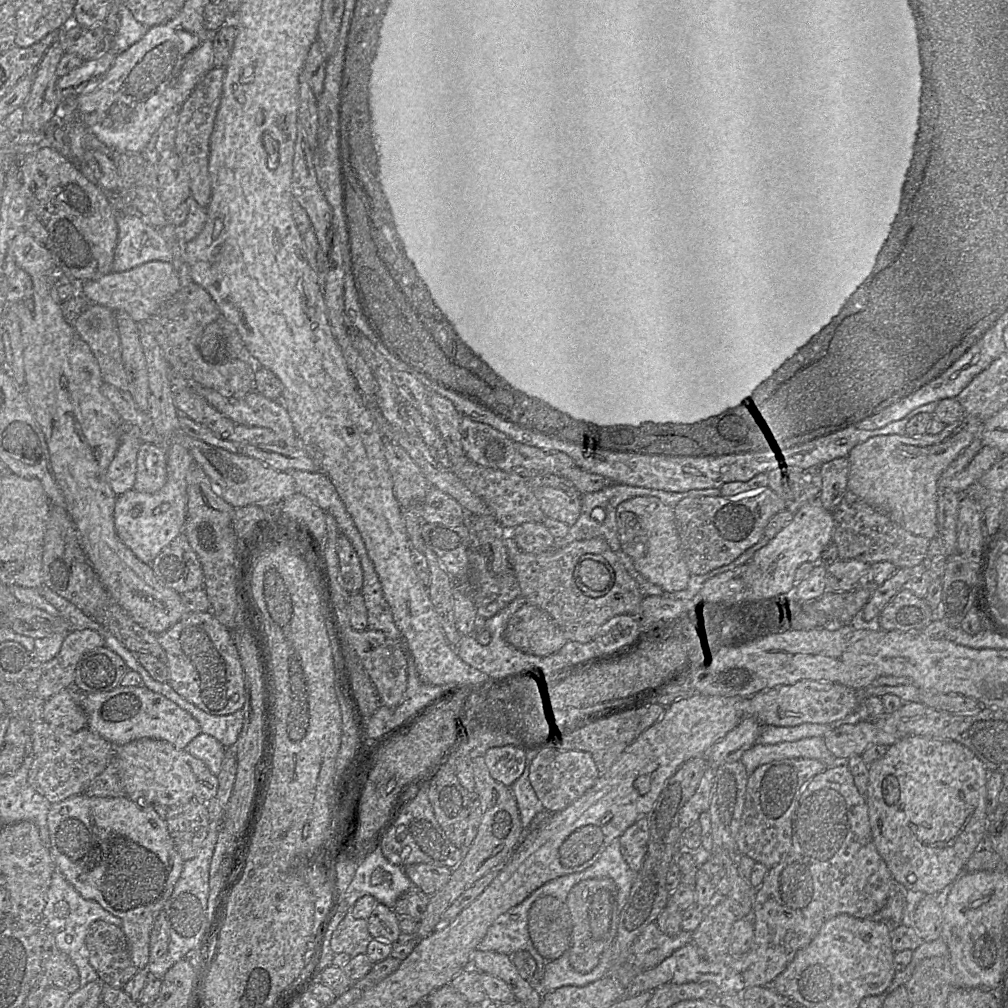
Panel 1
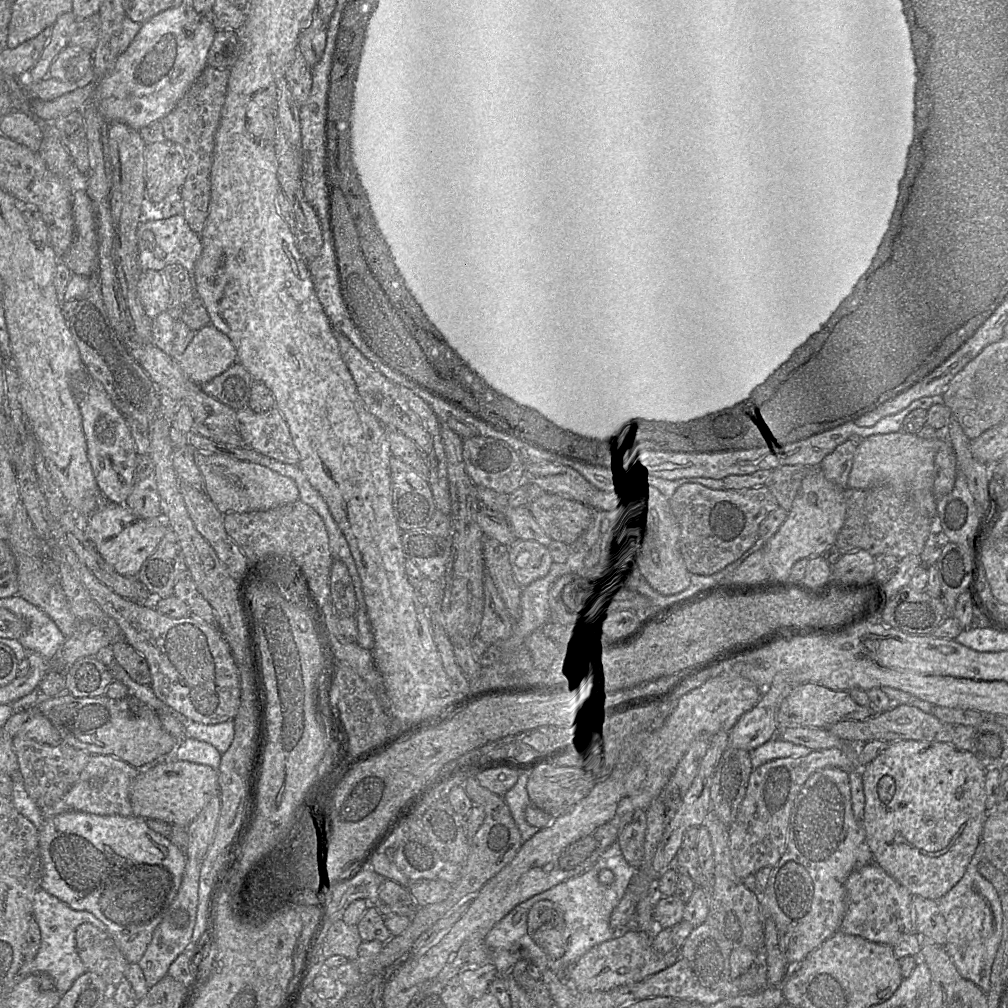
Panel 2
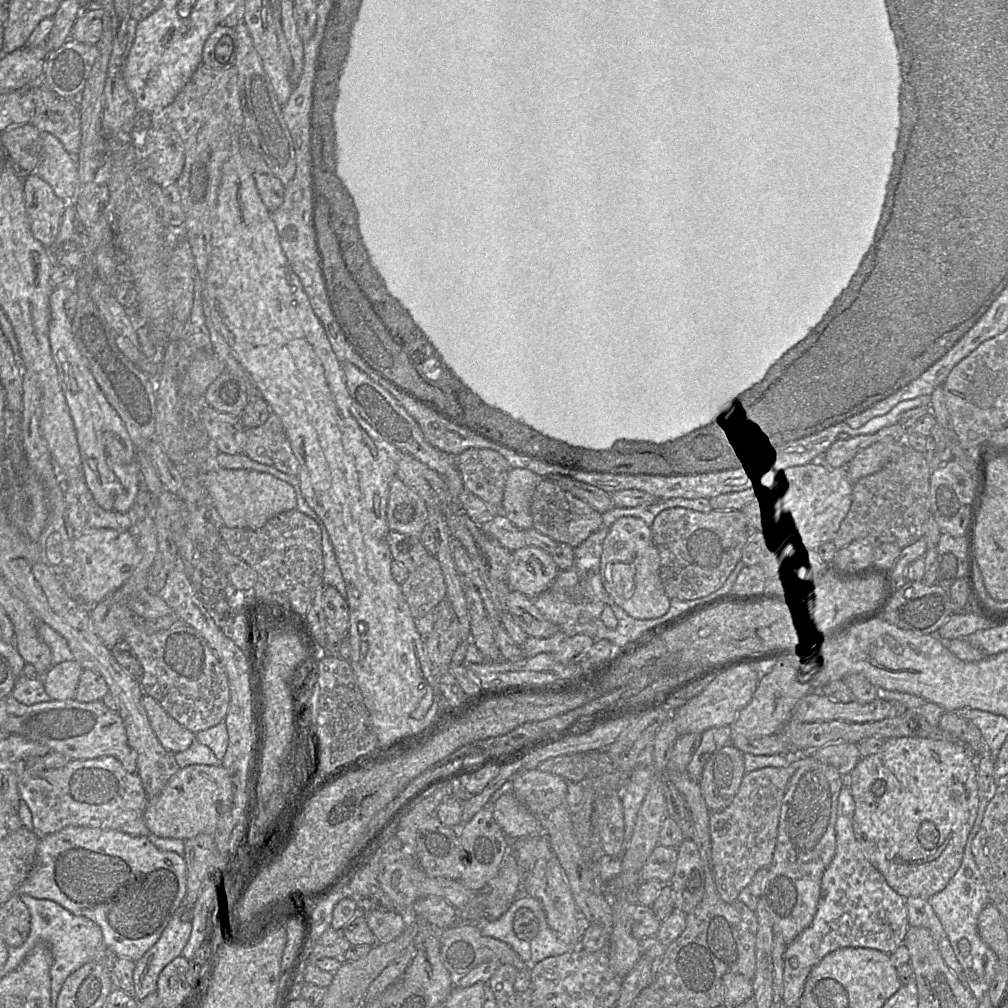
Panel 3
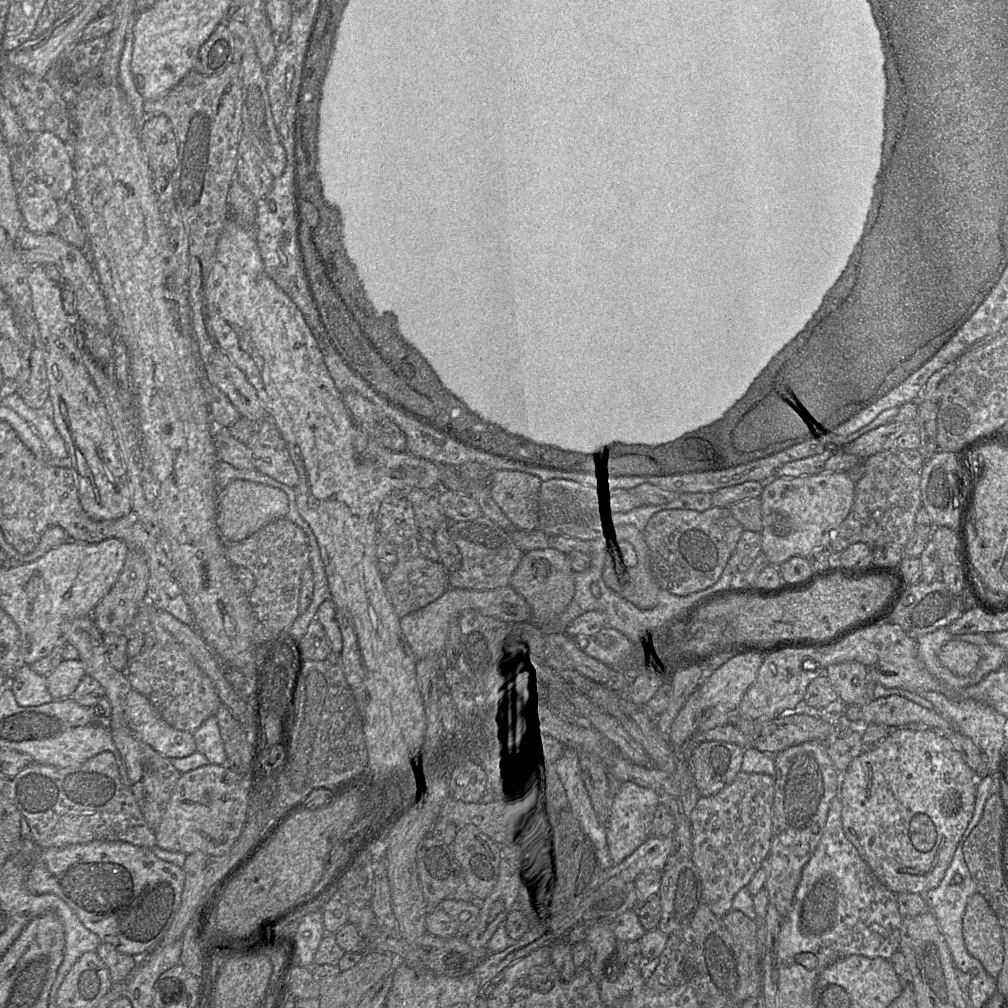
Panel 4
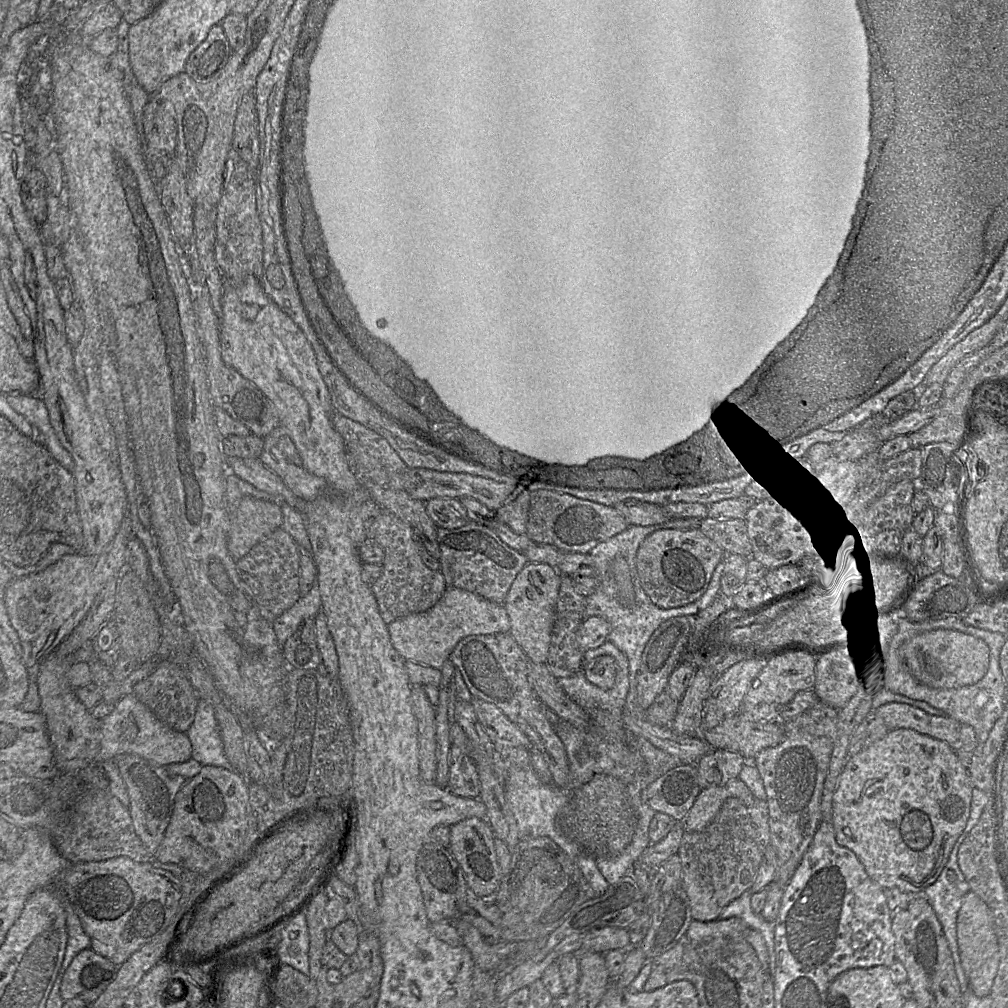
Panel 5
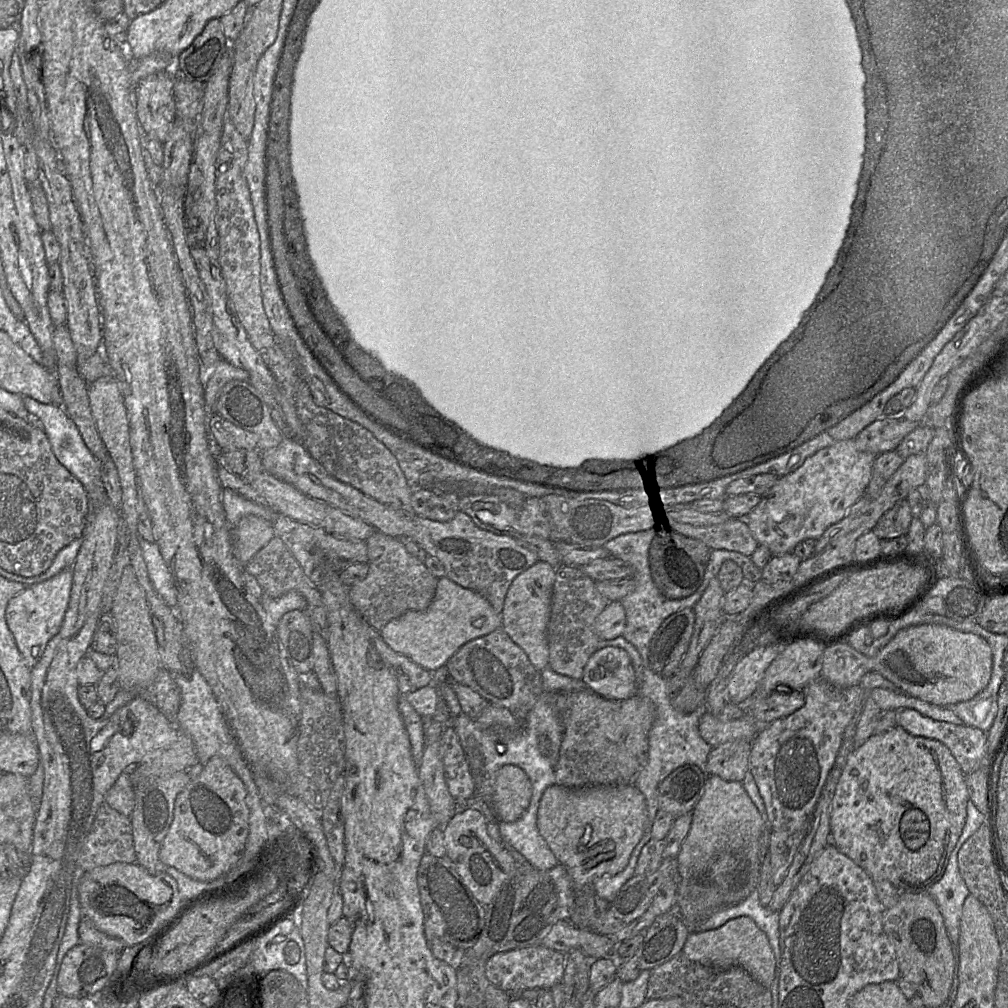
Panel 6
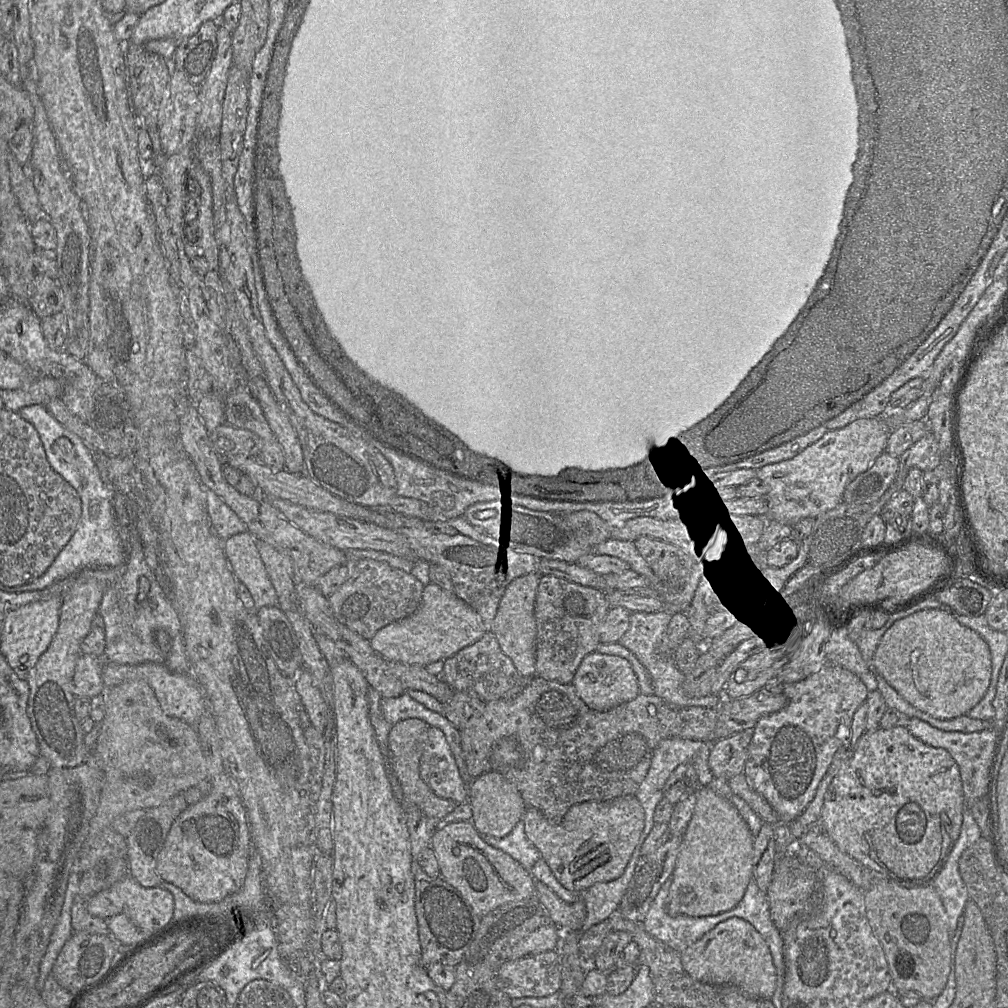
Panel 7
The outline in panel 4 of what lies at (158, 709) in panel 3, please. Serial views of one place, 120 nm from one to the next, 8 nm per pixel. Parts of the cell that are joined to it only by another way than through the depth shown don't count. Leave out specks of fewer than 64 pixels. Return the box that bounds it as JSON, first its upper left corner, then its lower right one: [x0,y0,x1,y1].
[124,689,196,758]

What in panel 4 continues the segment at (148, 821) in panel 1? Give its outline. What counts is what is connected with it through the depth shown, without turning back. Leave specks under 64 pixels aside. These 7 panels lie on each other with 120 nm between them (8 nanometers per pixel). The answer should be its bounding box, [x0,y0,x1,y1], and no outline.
[26,840,184,958]

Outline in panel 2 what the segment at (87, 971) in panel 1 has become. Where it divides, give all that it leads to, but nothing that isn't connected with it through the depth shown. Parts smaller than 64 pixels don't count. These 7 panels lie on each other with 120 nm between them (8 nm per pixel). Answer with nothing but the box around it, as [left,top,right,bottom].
[16,887,106,997]

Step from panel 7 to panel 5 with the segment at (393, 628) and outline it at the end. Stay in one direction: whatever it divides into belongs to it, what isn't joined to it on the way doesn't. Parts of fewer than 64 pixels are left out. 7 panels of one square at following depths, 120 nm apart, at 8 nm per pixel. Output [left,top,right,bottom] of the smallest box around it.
[388,587,510,670]

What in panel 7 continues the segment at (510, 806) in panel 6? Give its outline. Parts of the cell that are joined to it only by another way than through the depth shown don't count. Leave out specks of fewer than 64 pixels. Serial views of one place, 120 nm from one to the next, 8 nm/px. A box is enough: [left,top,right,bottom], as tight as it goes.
[468,771,527,837]

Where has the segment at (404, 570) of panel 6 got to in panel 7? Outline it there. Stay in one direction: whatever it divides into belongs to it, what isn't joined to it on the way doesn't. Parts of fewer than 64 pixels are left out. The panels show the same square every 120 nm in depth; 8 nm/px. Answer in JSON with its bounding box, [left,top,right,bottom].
[328,559,425,640]

